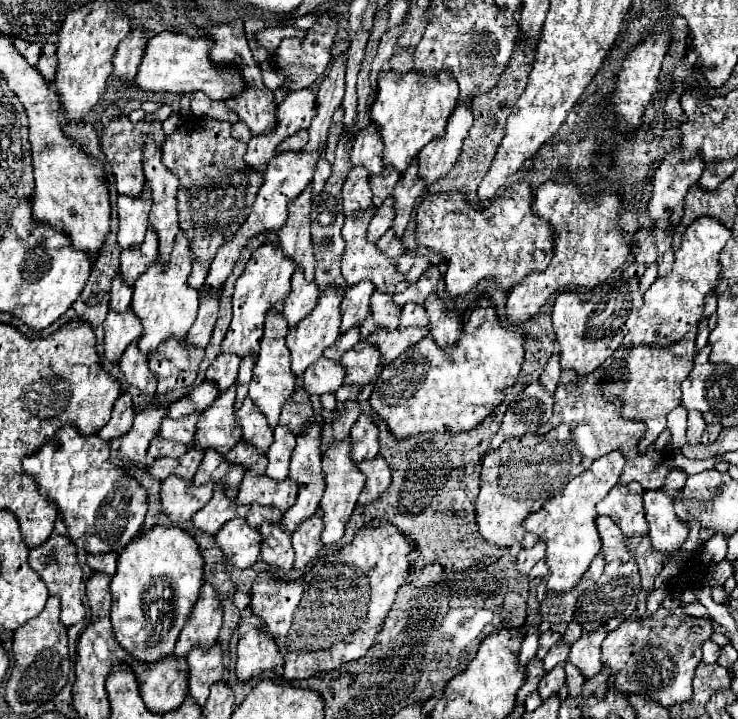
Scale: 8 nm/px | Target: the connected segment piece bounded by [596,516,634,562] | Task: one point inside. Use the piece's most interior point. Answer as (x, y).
(614, 547)

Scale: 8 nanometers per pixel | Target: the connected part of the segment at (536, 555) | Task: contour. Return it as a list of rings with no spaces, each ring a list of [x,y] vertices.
[[[538,542],[538,544],[532,546],[532,548],[524,548],[524,550],[520,550],[518,560],[516,560],[518,572],[528,574],[528,572],[534,568],[534,564],[536,564],[538,560],[544,558],[544,554],[546,554],[546,546],[542,546],[542,542]]]

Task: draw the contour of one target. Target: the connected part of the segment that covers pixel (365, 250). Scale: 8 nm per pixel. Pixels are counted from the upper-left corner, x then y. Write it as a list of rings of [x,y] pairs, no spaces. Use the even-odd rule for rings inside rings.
[[[370,206],[366,210],[358,210],[358,214],[346,216],[344,230],[342,230],[342,236],[346,240],[346,252],[342,256],[342,276],[346,278],[346,282],[350,286],[358,284],[360,280],[372,280],[374,286],[376,286],[376,290],[388,292],[388,294],[396,294],[396,292],[408,288],[406,276],[398,272],[396,262],[390,260],[390,258],[386,258],[386,254],[376,246],[376,242],[366,240],[366,230],[368,230],[370,218],[374,216],[374,210],[376,210],[376,206]]]

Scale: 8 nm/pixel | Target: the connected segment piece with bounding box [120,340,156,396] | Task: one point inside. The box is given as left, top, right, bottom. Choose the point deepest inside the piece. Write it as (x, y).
(135, 366)

